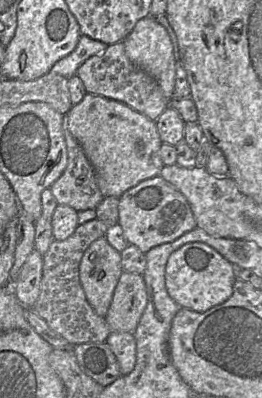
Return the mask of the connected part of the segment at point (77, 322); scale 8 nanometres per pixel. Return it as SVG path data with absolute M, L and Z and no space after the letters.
M99 219L78 225L75 232L63 241L51 242L43 255L40 294L31 308L48 326L72 346L82 343L106 342L111 333L105 318L96 314L88 303L79 278L79 265L86 249L95 240L105 236L108 227Z

